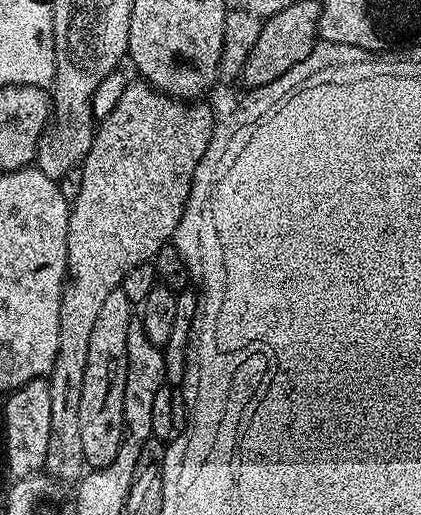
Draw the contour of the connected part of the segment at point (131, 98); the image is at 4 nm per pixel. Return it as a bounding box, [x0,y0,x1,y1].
[43,81,214,481]

